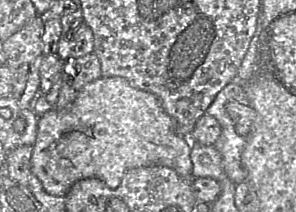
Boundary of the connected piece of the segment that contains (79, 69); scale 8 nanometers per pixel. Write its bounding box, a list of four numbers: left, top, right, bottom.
[52,53,101,109]

